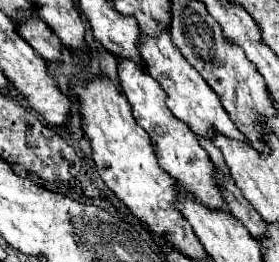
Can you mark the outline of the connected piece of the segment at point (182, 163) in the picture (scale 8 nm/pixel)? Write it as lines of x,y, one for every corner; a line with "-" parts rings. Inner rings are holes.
118,61
118,79
120,79
120,87
122,93
126,95
126,99
132,105
132,113
136,123
150,135
156,157
158,157
158,165
162,165
164,171
168,171
182,187
186,187
190,193
194,193
198,197
198,201
202,201
208,207
222,207
224,199
222,193
218,191
218,187
214,185
210,173
212,173
212,161
208,157
208,153
198,145
198,137
194,137
194,133
190,133
190,127
180,121
178,117
174,117
174,113
168,109
166,105
166,93
160,89
158,81
154,81
154,77
150,77
150,73
146,71
144,65
134,65
134,61

